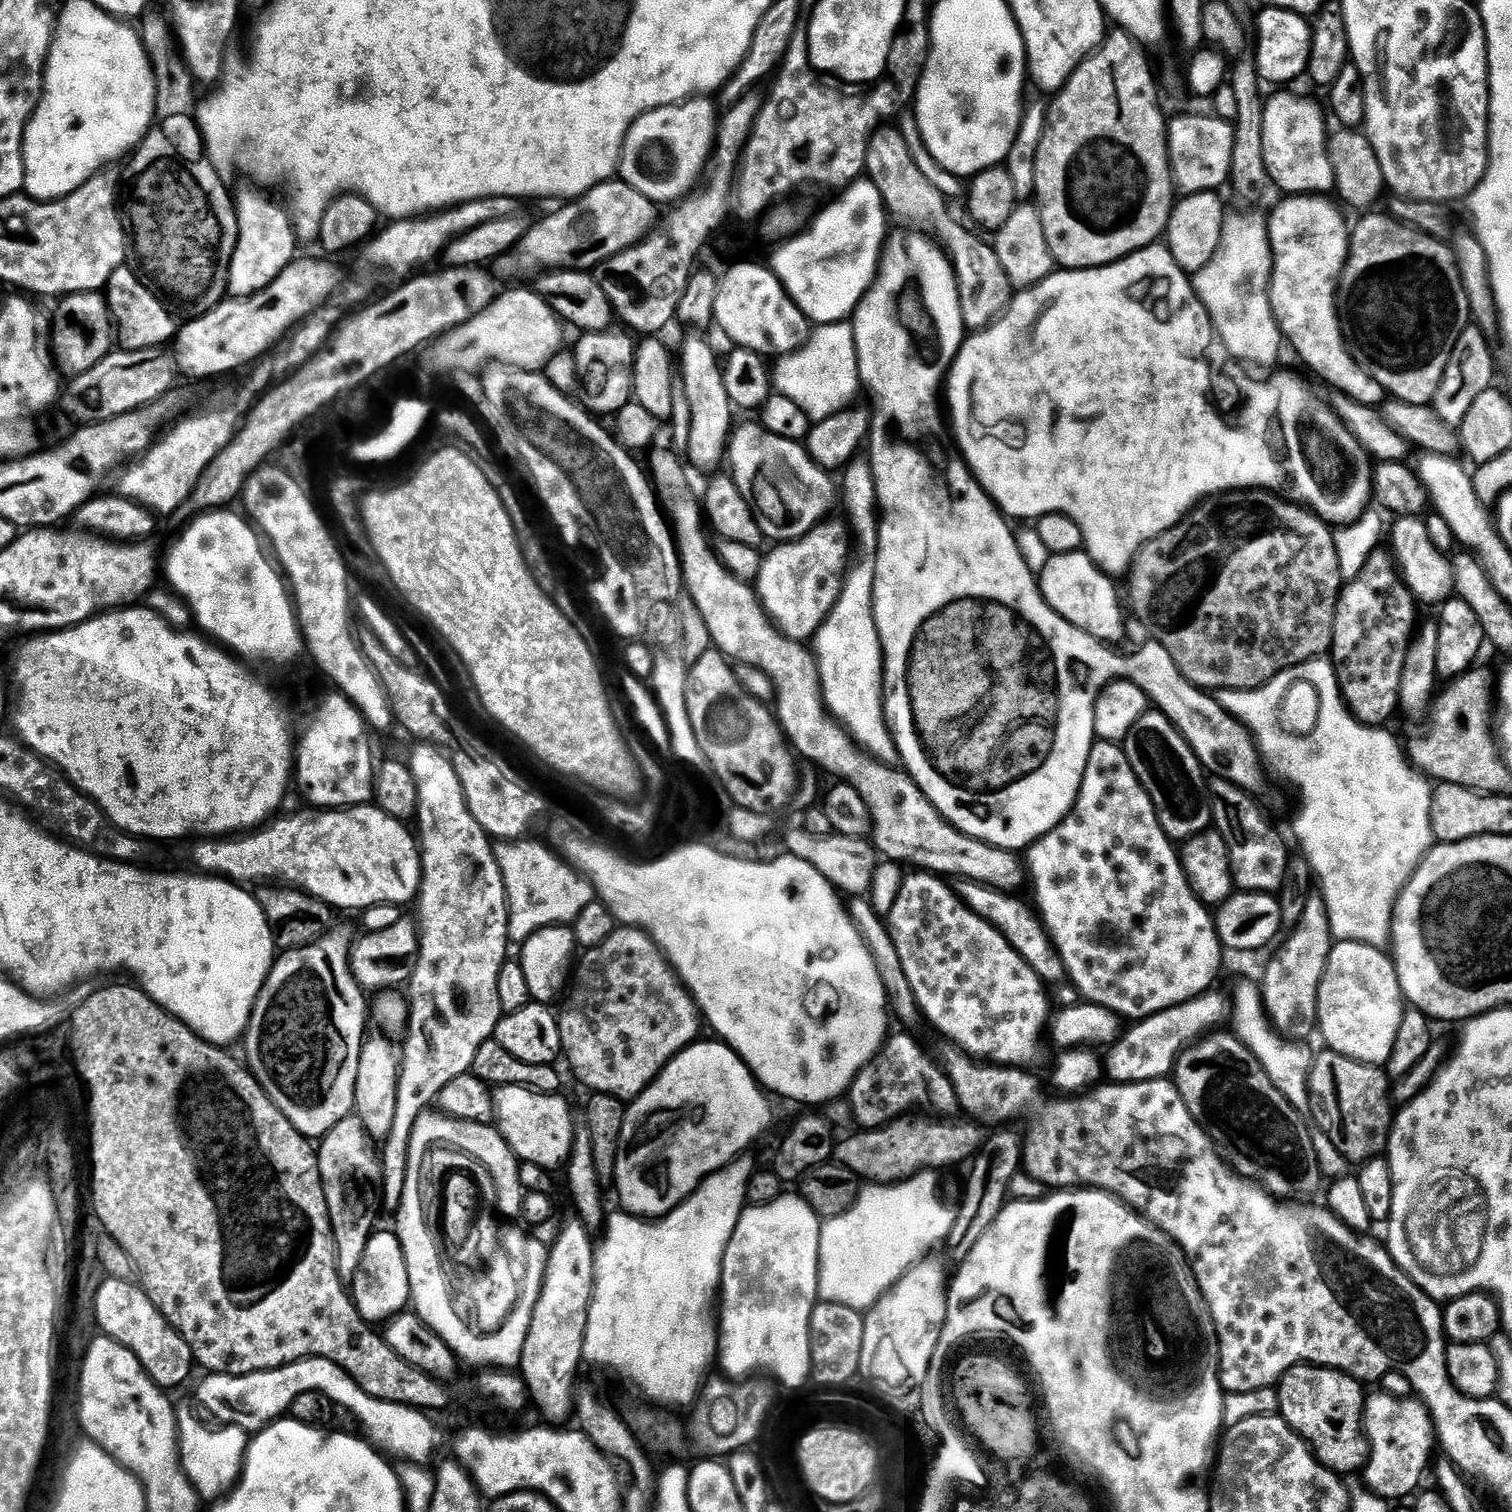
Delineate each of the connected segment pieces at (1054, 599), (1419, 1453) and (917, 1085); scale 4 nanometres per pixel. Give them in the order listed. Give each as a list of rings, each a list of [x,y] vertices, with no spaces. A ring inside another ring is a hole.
[[[1081,550],[1070,554],[1051,555],[1049,561],[1046,562],[1045,569],[1038,573],[1038,583],[1046,602],[1059,616],[1066,618],[1066,622],[1078,626],[1078,630],[1090,634],[1096,640],[1103,640],[1109,646],[1119,645],[1119,640],[1124,636],[1124,612],[1120,609],[1121,593],[1120,596],[1116,593],[1116,588],[1112,585],[1115,584],[1113,577],[1109,576],[1107,572],[1103,572],[1089,558],[1087,552]]]
[[[1376,1392],[1367,1397],[1364,1401],[1364,1435],[1368,1437],[1368,1446],[1370,1449],[1370,1459],[1367,1464],[1364,1465],[1362,1469],[1362,1477],[1364,1476],[1364,1484],[1363,1487],[1367,1489],[1367,1491],[1371,1492],[1374,1496],[1380,1496],[1384,1500],[1389,1502],[1395,1502],[1395,1500],[1400,1500],[1403,1496],[1411,1497],[1413,1493],[1417,1491],[1421,1487],[1420,1479],[1424,1476],[1424,1471],[1429,1471],[1430,1468],[1430,1460],[1428,1464],[1428,1458],[1432,1454],[1432,1444],[1434,1448],[1434,1441],[1436,1440],[1436,1427],[1432,1425],[1432,1415],[1428,1413],[1428,1409],[1424,1407],[1423,1404],[1420,1403],[1419,1399],[1411,1398],[1412,1400],[1403,1400],[1400,1396],[1391,1396],[1388,1392]]]
[[[889,1035],[884,1044],[880,1047],[876,1057],[860,1071],[852,1080],[852,1086],[846,1093],[846,1100],[852,1103],[852,1116],[857,1120],[861,1129],[880,1128],[883,1124],[896,1119],[897,1116],[907,1113],[915,1104],[929,1104],[937,1108],[937,1113],[952,1114],[957,1111],[956,1095],[950,1078],[944,1072],[943,1067],[935,1059],[932,1060],[924,1053],[924,1048],[912,1036]]]

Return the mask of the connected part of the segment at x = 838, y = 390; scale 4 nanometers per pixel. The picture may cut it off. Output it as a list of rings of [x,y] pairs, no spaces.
[[[851,323],[822,324],[811,329],[808,341],[797,352],[787,352],[775,361],[770,375],[775,391],[802,406],[809,421],[830,418],[849,407],[861,387],[856,339]]]

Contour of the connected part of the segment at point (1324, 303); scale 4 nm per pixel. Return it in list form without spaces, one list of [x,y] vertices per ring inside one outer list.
[[[1292,194],[1277,206],[1272,212],[1272,217],[1266,220],[1266,227],[1268,229],[1268,245],[1272,252],[1272,281],[1268,287],[1270,294],[1270,306],[1274,318],[1280,327],[1281,337],[1293,348],[1294,351],[1300,355],[1300,360],[1313,372],[1316,376],[1321,376],[1322,379],[1328,383],[1329,389],[1346,394],[1354,402],[1359,404],[1369,404],[1371,406],[1379,406],[1384,403],[1386,393],[1382,386],[1378,386],[1378,382],[1374,382],[1374,378],[1370,378],[1370,374],[1366,374],[1366,370],[1362,370],[1362,366],[1356,364],[1356,359],[1348,353],[1348,347],[1344,344],[1344,336],[1340,333],[1340,317],[1338,315],[1338,292],[1336,296],[1336,288],[1338,289],[1338,281],[1340,279],[1340,272],[1344,269],[1344,262],[1348,259],[1348,246],[1350,243],[1350,228],[1349,225],[1344,225],[1344,216],[1335,208],[1334,205],[1320,194]]]

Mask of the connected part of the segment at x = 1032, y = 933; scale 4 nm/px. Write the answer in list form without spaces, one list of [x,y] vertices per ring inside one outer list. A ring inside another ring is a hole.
[[[964,876],[955,877],[950,887],[964,905],[978,914],[978,918],[989,920],[1004,935],[1006,942],[1010,942],[1010,946],[1014,946],[1014,950],[1018,950],[1018,954],[1026,958],[1026,962],[1039,974],[1042,981],[1065,979],[1064,964],[1053,948],[1039,915],[1029,905],[1028,909],[1016,894],[991,888],[988,884],[980,884],[977,880],[968,880]]]

